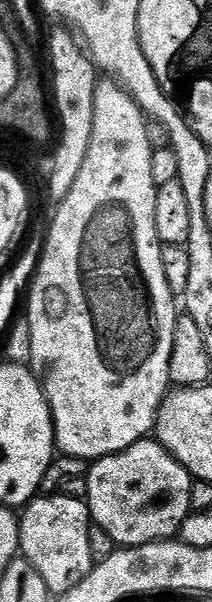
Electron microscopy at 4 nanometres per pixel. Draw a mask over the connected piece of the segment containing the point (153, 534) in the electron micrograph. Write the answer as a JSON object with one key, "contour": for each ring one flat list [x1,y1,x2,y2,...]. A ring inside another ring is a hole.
{"contour":[[156,440,136,442,121,454,95,459,89,465,87,480,86,501,95,529,120,548,175,539,192,513,190,492,194,479]]}

